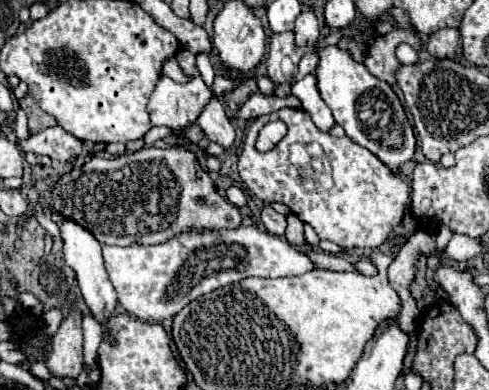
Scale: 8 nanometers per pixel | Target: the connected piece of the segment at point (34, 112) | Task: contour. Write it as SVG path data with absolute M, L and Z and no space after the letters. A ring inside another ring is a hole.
M25 96L25 98L21 98L21 104L19 104L23 110L25 110L25 114L27 114L28 118L28 128L31 134L39 134L41 130L45 130L49 128L49 126L56 126L56 120L47 115L41 108L39 108L38 104L35 104L35 100L33 100L33 96Z

